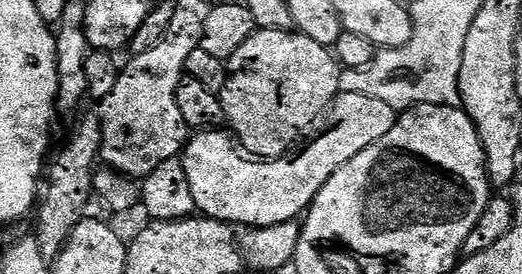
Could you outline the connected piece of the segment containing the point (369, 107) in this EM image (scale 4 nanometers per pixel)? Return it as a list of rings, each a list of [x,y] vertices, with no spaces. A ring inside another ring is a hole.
[[[340,93],[326,112],[325,122],[318,128],[320,131],[316,139],[308,138],[302,146],[280,159],[266,161],[244,157],[236,140],[226,130],[200,130],[190,136],[181,152],[185,177],[189,177],[189,189],[193,189],[195,206],[208,219],[220,219],[223,223],[247,227],[243,229],[272,227],[278,223],[298,220],[310,208],[317,193],[321,193],[325,181],[329,181],[329,177],[333,177],[333,173],[337,173],[341,165],[353,161],[353,157],[361,153],[361,149],[369,149],[369,145],[381,141],[381,137],[385,137],[385,133],[393,129],[396,118],[396,111],[385,105],[385,101],[377,101],[377,97],[365,97],[365,93]]]

